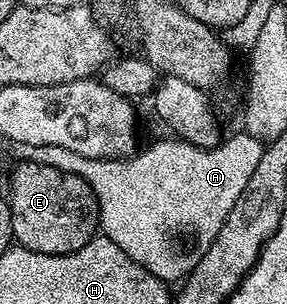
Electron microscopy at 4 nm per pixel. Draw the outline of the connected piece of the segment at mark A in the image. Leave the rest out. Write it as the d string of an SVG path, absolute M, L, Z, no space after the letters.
M238 131L235 137L228 136L214 149L201 149L190 142L179 139L158 141L146 150L135 152L129 157L117 159L92 159L84 155L76 155L76 151L68 151L68 147L32 147L25 146L24 157L28 161L38 161L58 168L61 172L75 173L84 178L94 192L97 201L97 224L101 236L106 237L128 259L140 263L144 271L156 275L156 279L167 283L181 282L189 274L192 265L180 254L174 253L174 240L189 229L203 229L207 238L215 237L228 219L228 211L236 207L236 199L248 187L248 179L256 172L260 164L264 143L244 131Z

